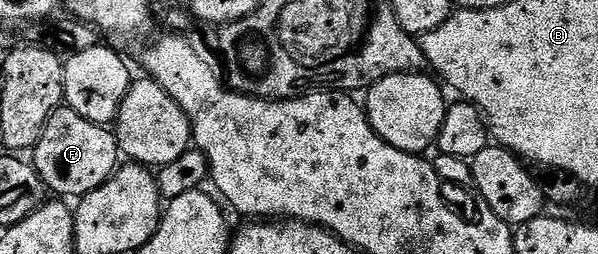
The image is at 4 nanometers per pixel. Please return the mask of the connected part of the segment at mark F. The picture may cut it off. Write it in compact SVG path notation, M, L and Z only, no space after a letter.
M62 104L46 117L40 140L34 143L32 165L47 191L55 190L58 196L71 194L71 199L77 200L83 194L100 188L100 184L108 181L118 169L118 139L113 129L92 124L92 120L84 120L80 112Z

